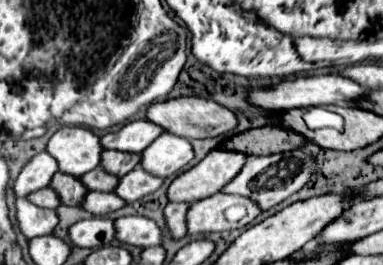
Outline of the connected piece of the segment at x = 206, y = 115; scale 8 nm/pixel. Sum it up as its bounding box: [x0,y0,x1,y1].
[146,96,238,140]

